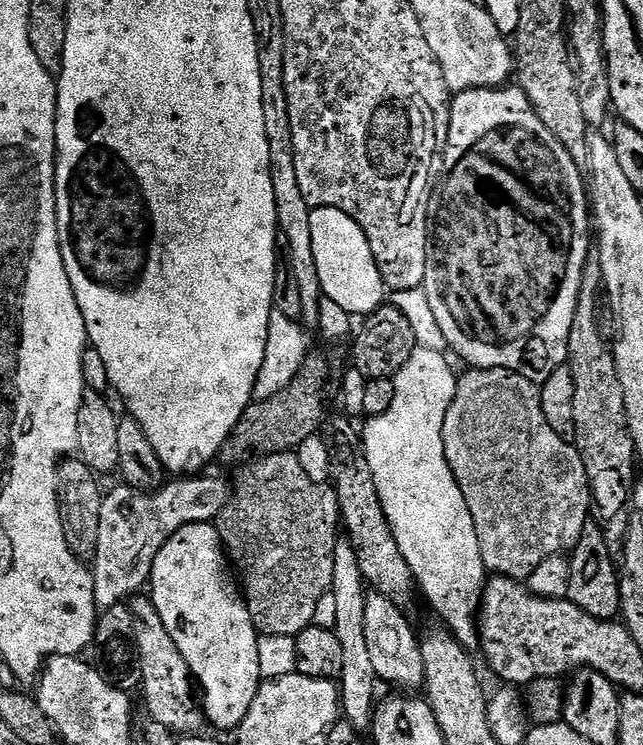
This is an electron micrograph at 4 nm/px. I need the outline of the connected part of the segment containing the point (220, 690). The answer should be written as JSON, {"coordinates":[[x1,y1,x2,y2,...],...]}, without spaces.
{"coordinates":[[215,523,187,524,170,537,166,546,158,550,158,558,154,558,151,588,152,604,158,610,158,614,162,614,162,622,166,630,170,630,170,638,174,638,178,650,182,650,182,658,186,658,186,666,191,670,192,679,202,693,202,711,207,723,216,728,239,728,262,683,258,666,260,636,250,618,248,604,244,601,242,589,230,567,224,543,220,541,220,532]]}

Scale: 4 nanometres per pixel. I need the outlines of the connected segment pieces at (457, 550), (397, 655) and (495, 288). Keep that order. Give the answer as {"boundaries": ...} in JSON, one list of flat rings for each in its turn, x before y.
{"boundaries":[[[417,346,414,354,410,354,410,362,406,362,394,378,394,403,390,410,381,416,371,417,368,425,363,425,362,435,366,462,370,462,370,470,374,470,374,486,378,486,382,510,386,510,388,525,394,530,398,550,402,550,402,558,406,558,406,566,410,566,412,577,416,579,419,595,428,599,429,606,444,619,441,620,443,627,462,647,476,650,480,647,478,613,486,583,486,569,478,530,474,530,474,518,470,518,470,506,466,506,466,498,462,498,462,490,446,462,444,423,458,379,457,373,452,373,448,365,448,358,445,353]],[[379,594,368,596,366,602,366,647,374,661,377,681,393,684,396,690,420,690,424,687,424,663,420,649,421,637,416,636,407,620,405,609,398,607,390,598]],[[501,86,501,87,498,87,498,88,468,88,468,89,467,89,467,90,465,90,465,91,464,91,464,92,457,92,457,93,455,93,455,95,453,95,453,96,452,96,452,97,451,97,451,100,450,100,450,107,449,107,449,109,448,109,448,113,449,113,449,114,450,114,450,122,449,122,449,123,448,123,448,144,447,144,447,145,446,145,446,146,445,146,445,148,444,148,444,162,443,162,443,165,442,165,442,172,443,172,443,175,445,175,445,174,446,174,446,175,448,175,448,177,446,177,446,178,445,178,445,180,444,180,444,181,442,181,442,182,441,182,441,184,440,184,440,181,439,181,439,184,438,184,438,191,437,191,437,192,436,192,436,193,435,193,435,196,434,196,434,207,433,207,433,208,432,208,432,209,431,209,431,212,430,212,430,231,429,231,429,234,428,234,428,257,427,257,427,258,426,258,426,274,425,274,425,275,424,275,424,282,423,282,423,285,422,285,422,287,423,287,423,289,424,289,424,293,425,293,425,294,426,294,426,298,430,298,430,306,431,306,431,308,433,308,433,309,434,309,434,318,438,318,438,326,439,326,439,327,440,327,440,329,441,329,441,330,442,330,442,334,446,334,446,342,447,342,447,343,448,343,448,346,449,346,449,349,451,349,451,351,452,351,452,352,453,352,453,353,454,353,454,352,455,352,455,351,456,351,456,352,457,352,457,354,458,354,458,355,460,355,460,356,461,356,461,358,462,358,462,359,464,359,464,360,465,360,465,362,466,362,466,363,465,363,465,365,468,365,468,366,471,366,471,367,474,367,474,368,505,368,505,369,506,369,506,370,510,370,510,371,511,371,511,372,517,372,517,373,518,373,518,374,522,374,522,375,523,375,523,376,525,376,525,377,526,377,526,378,530,378,530,379,531,379,531,380,533,380,533,381,534,381,534,383,535,383,535,384,536,384,536,385,538,385,538,386,539,386,539,385,542,385,542,384,544,384,544,383,545,383,545,382,546,382,546,378,550,378,550,374,554,374,554,370,558,370,558,366,562,366,562,365,563,365,563,364,567,364,567,363,568,363,568,343,569,343,569,342,570,342,570,326,574,326,574,314,575,314,575,313,576,313,576,307,577,307,577,306,578,306,578,294,579,294,579,293,580,293,580,283,581,283,581,282,582,282,582,274,583,274,583,273,584,273,584,266,585,266,585,264,587,264,587,263,588,263,588,261,589,261,589,259,590,259,590,253,588,253,588,220,589,220,589,224,590,224,590,192,589,192,589,189,588,189,588,188,587,188,587,187,586,187,586,176,585,176,585,173,584,173,584,172,583,172,583,171,582,171,582,168,581,168,581,165,579,165,579,164,576,164,576,163,575,163,575,162,574,162,574,158,570,158,570,150,566,150,566,146,562,146,562,142,558,142,558,138,554,138,554,134,553,134,553,133,552,133,552,132,551,132,551,131,550,131,550,130,546,130,546,126,542,126,542,118,538,118,538,114,534,114,534,110,533,110,533,109,532,109,532,107,531,107,531,106,530,106,530,102,529,102,529,101,528,101,528,99,527,99,527,98,526,98,526,94,525,94,525,93,524,93,524,92,523,92,523,91,522,91,522,90,521,90,521,89,520,89,520,88,519,88,519,87,518,87,518,86]]]}

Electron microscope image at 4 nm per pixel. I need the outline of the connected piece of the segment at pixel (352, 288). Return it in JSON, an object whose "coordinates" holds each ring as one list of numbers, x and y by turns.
{"coordinates":[[313,208,310,214,310,238,314,242,314,262,318,262,318,278,327,299,338,302,338,306,342,306,342,310,349,312,353,318,366,318,385,303,384,279,374,262,374,254,370,254,370,242,366,242,362,226,358,226,358,222,350,218,350,214,337,208]]}

